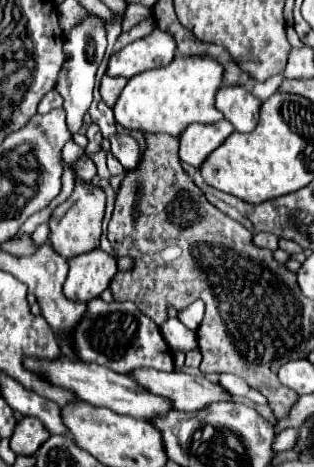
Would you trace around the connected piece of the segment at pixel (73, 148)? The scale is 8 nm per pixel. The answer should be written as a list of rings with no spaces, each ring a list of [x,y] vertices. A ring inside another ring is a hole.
[[[69,139],[67,143],[65,143],[65,147],[63,147],[63,161],[69,165],[69,169],[73,171],[73,177],[75,177],[75,181],[79,179],[79,175],[75,173],[75,163],[81,159],[85,155],[85,149],[81,149],[73,139]]]

